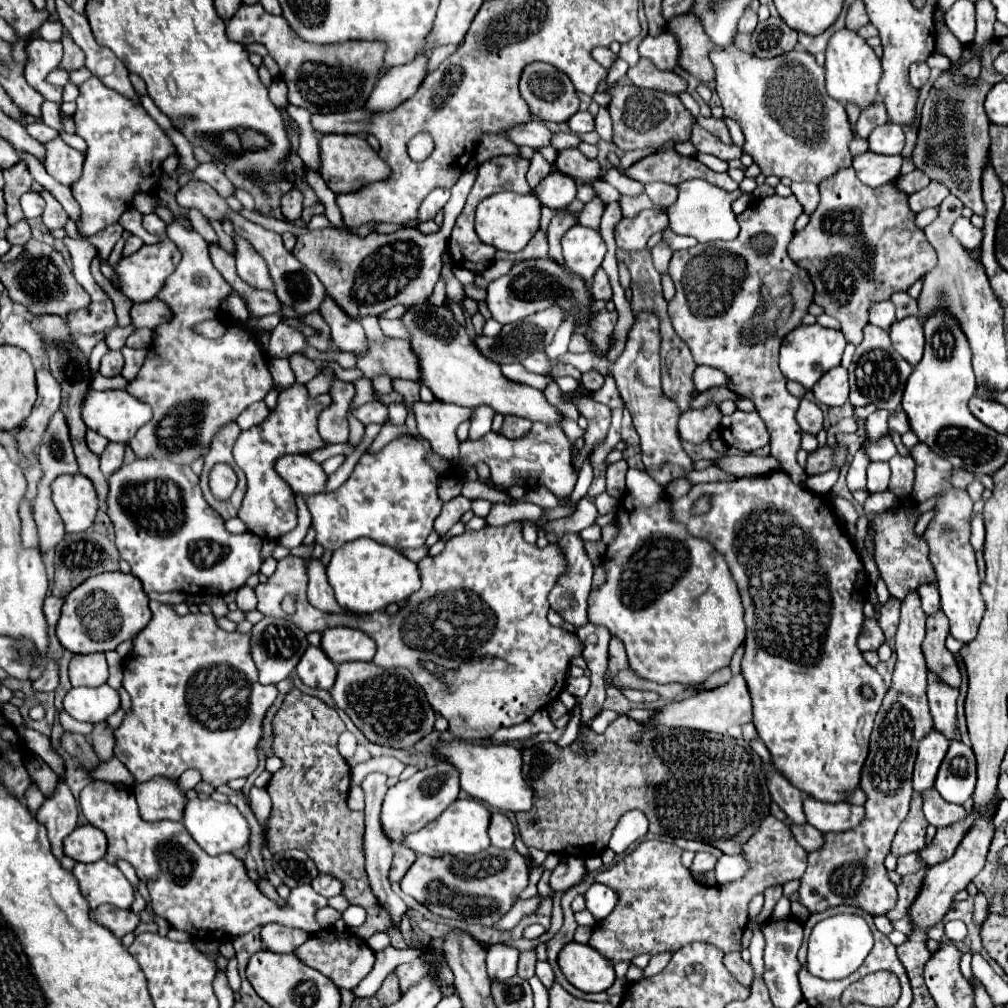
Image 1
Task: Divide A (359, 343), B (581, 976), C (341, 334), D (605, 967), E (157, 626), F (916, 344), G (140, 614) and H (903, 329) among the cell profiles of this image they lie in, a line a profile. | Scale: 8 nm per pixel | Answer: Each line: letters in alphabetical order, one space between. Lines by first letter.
A C
B D
E
F H
G

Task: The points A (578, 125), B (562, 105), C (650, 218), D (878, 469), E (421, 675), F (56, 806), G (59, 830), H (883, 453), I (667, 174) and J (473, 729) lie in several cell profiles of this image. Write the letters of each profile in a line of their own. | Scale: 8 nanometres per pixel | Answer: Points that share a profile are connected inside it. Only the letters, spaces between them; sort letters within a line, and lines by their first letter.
A
B
C
D
E J
F G
H
I

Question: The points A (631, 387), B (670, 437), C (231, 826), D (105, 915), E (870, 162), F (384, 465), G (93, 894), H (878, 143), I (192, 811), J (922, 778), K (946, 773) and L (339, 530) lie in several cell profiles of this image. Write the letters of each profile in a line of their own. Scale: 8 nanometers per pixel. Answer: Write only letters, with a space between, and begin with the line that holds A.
A B
C I
D
E
F L
G
H
J
K

